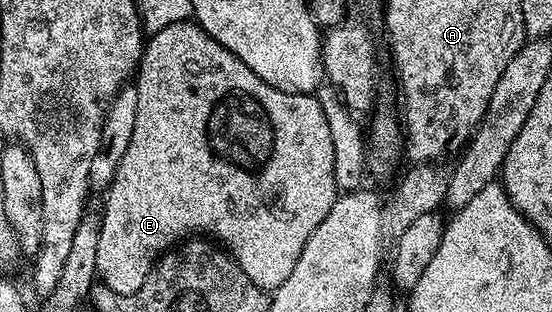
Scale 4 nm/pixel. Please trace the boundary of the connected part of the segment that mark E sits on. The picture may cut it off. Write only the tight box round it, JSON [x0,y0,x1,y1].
[96,19,337,295]

